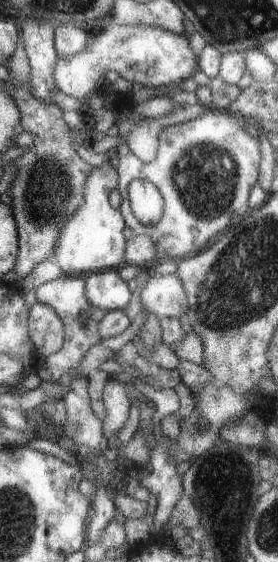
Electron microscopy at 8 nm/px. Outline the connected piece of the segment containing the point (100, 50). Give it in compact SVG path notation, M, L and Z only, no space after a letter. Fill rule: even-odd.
M107 23L105 28L101 28L99 32L90 33L85 46L69 60L64 61L57 57L52 70L52 77L57 90L61 90L63 94L83 102L86 102L91 94L98 92L101 82L104 81L103 74L107 70L113 70L122 79L132 83L137 82L141 86L155 87L169 84L169 82L182 81L192 77L197 70L196 56L193 55L187 45L187 37L187 33L175 34L149 25L115 25Z

